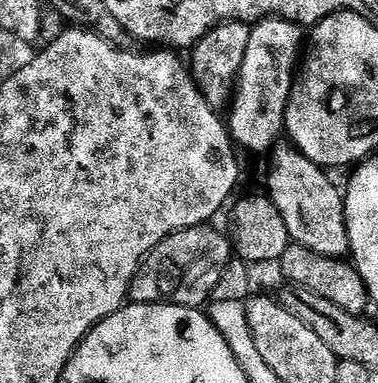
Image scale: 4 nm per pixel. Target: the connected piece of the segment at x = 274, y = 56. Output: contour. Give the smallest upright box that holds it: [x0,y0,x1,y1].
[229,19,305,151]

